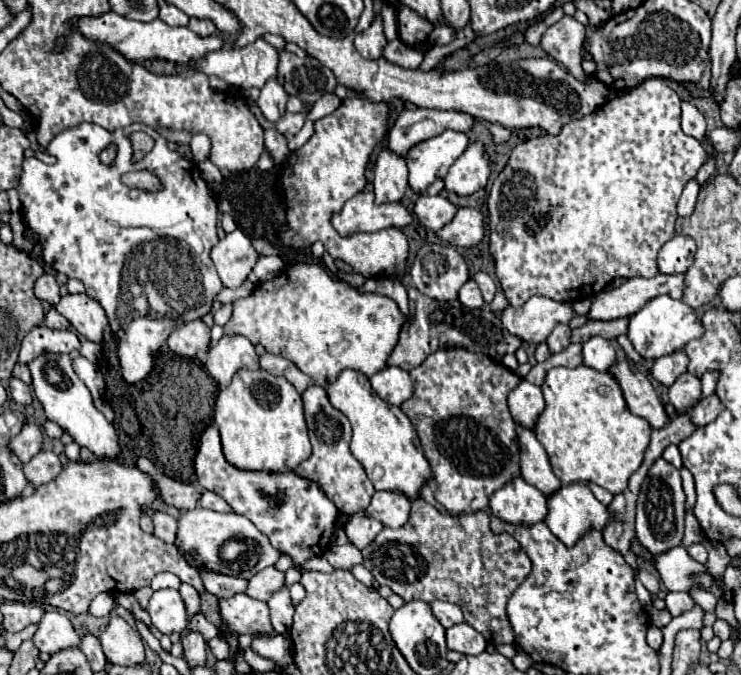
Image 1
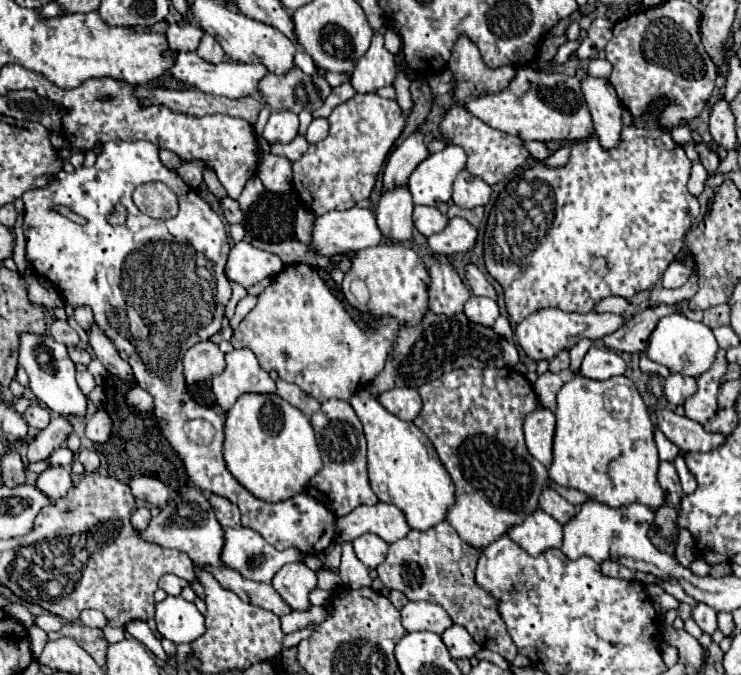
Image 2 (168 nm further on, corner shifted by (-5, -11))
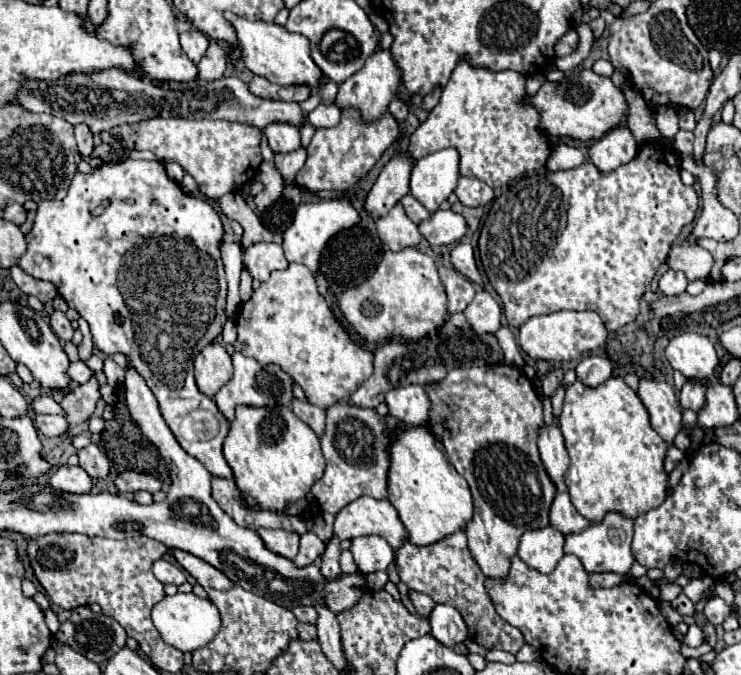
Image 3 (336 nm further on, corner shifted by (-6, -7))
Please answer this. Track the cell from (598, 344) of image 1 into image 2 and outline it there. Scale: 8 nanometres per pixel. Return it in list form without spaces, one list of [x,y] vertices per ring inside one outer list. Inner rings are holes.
[[[593,346],[583,358],[581,374],[591,380],[609,380],[613,376],[625,374],[625,362],[615,352]]]

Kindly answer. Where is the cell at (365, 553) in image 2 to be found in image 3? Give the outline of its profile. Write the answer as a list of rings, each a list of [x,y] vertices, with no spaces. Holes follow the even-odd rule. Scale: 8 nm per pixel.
[[[380,536],[354,538],[350,552],[354,554],[354,562],[362,574],[386,570],[394,558],[390,544]]]

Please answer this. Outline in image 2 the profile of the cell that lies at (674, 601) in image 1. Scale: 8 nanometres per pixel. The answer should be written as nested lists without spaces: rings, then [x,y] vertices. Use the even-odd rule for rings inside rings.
[[[697,604],[691,608],[691,618],[699,624],[699,628],[707,634],[713,634],[717,630],[717,612],[707,604]]]

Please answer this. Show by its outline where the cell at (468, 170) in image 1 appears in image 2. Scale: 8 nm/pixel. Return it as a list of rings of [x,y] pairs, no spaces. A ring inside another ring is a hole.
[[[461,170],[453,182],[453,202],[461,208],[475,208],[485,206],[491,196],[491,186],[481,180],[479,176],[473,176],[469,170]]]

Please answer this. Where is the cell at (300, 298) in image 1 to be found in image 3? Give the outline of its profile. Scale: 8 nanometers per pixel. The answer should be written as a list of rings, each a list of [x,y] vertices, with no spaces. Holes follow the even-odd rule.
[[[290,264],[282,272],[272,272],[270,280],[262,282],[258,290],[254,290],[252,298],[242,304],[242,310],[236,316],[238,340],[234,342],[236,352],[244,356],[252,356],[260,364],[278,364],[282,366],[296,384],[304,390],[310,404],[320,408],[328,408],[328,404],[336,404],[336,400],[346,400],[364,380],[372,374],[372,352],[356,346],[350,340],[350,334],[336,322],[332,310],[326,300],[318,294],[312,272],[304,264]]]

